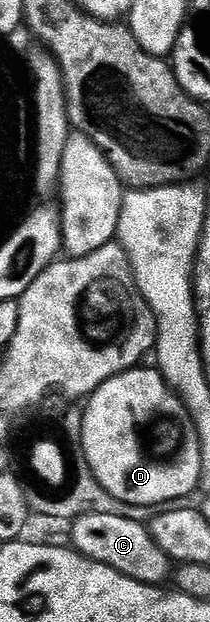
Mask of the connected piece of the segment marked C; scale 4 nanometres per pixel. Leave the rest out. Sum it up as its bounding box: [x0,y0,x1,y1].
[70,514,171,586]

